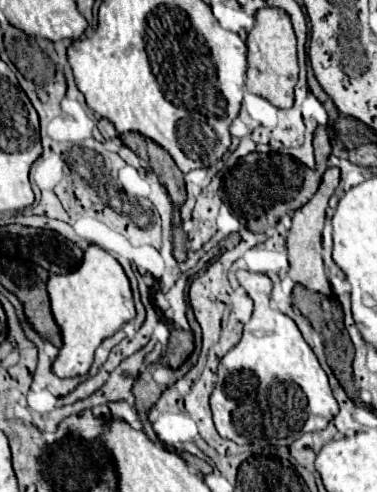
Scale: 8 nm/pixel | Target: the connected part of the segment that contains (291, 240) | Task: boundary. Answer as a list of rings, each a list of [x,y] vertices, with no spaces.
[[[330,167],[324,177],[322,183],[316,191],[316,195],[304,205],[300,207],[294,217],[292,217],[292,229],[288,233],[288,259],[290,259],[290,279],[294,283],[300,283],[304,287],[308,287],[310,291],[318,291],[324,295],[332,295],[330,289],[330,281],[324,273],[324,265],[322,265],[322,227],[324,227],[324,213],[328,207],[328,199],[334,193],[334,189],[340,183],[340,171],[336,167]]]

